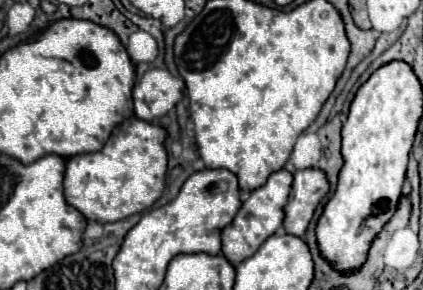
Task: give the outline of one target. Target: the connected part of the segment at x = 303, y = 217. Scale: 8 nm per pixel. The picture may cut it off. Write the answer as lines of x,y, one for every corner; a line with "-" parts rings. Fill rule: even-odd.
298,170
294,172
292,190
284,206
284,230
292,236
304,236
308,222
318,202
328,194
328,180
322,170

